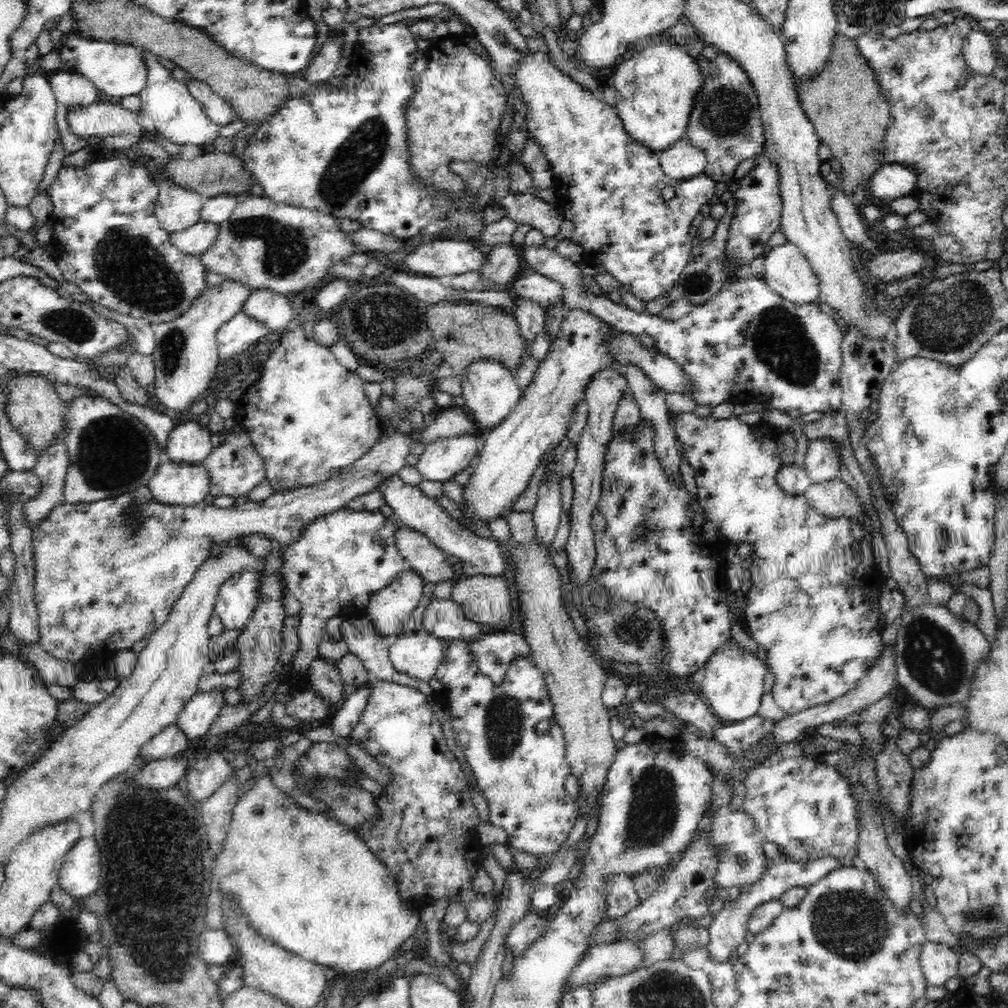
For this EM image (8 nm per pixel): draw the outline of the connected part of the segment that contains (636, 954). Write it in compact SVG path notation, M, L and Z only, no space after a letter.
M622 942L592 944L588 953L570 974L571 989L587 986L590 982L598 982L606 977L628 974L640 967L642 962L642 943Z

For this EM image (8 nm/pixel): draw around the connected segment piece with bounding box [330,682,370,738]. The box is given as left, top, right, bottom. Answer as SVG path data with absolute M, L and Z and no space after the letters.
M370 682L350 690L341 706L332 714L331 727L333 734L340 738L351 736L354 725L360 720L363 710L367 706L367 690Z

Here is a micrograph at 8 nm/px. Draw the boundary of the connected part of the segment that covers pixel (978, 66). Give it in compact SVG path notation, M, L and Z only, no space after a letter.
M980 28L968 31L963 40L963 59L970 68L971 74L992 75L1000 58L993 48L993 37Z

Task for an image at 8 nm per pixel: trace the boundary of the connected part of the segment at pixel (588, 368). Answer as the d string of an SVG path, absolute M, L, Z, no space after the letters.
M568 310L545 359L538 362L531 382L523 388L512 412L485 438L474 470L464 483L464 498L468 504L464 514L468 522L486 524L488 520L502 520L502 512L526 490L534 470L566 437L573 414L584 400L585 390L594 374L617 363L610 349L610 340L616 332L618 330L590 310Z

